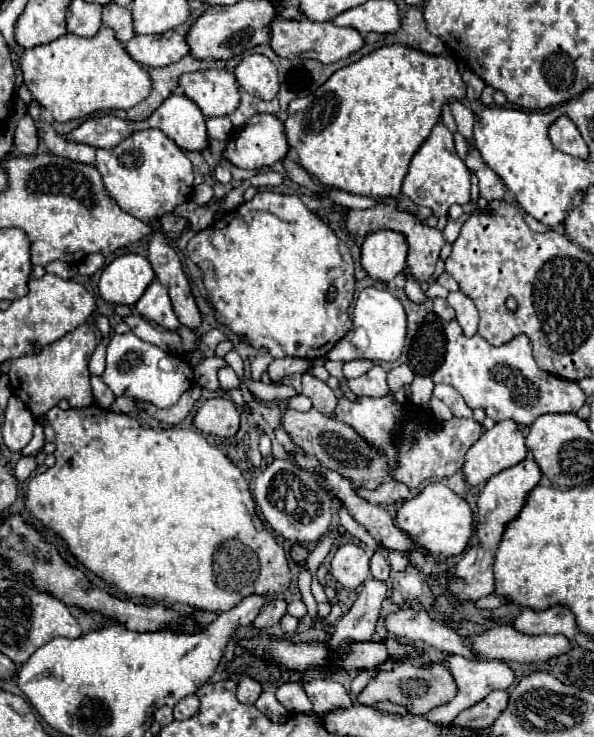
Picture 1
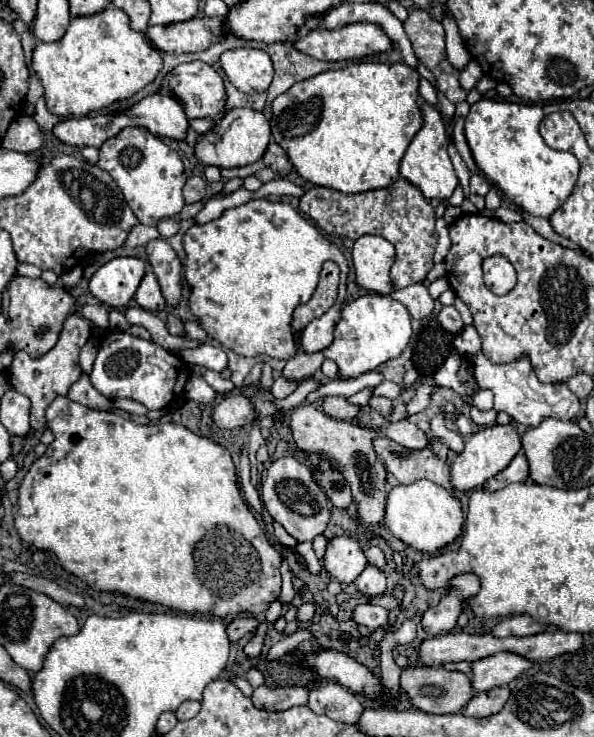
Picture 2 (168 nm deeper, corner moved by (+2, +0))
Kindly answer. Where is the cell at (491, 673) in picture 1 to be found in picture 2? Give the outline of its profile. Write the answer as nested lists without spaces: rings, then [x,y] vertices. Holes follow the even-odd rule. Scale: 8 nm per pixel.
[[[495,653],[491,657],[471,663],[471,685],[475,693],[489,691],[499,685],[509,685],[525,669],[531,667],[531,661],[513,655],[513,653]]]

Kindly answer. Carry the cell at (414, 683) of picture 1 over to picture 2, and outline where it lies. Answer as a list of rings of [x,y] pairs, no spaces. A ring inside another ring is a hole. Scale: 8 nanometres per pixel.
[[[409,667],[401,671],[401,691],[409,697],[409,703],[423,711],[433,715],[445,715],[445,713],[459,713],[467,701],[475,695],[471,681],[465,673],[457,671],[445,671],[441,667]]]

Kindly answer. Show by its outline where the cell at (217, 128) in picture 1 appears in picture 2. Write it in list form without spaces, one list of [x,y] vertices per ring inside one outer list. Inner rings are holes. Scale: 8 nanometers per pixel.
[[[191,119],[191,121],[189,121],[189,127],[203,135],[203,133],[215,129],[215,121],[213,121],[213,119]]]

